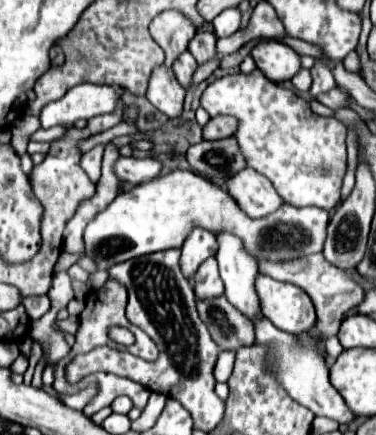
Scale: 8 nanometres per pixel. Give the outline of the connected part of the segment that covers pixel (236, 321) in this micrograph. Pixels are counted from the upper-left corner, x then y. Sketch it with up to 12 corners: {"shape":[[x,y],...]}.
{"shape":[[226,296],[198,300],[220,350],[254,344],[252,322]]}

